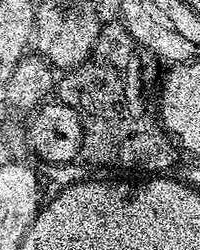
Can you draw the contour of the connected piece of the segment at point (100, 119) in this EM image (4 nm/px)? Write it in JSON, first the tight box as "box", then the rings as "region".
{"box":[55,22,179,173],"region":[[[106,22],[95,41],[95,49],[87,61],[78,67],[66,70],[55,87],[60,102],[75,109],[82,123],[82,145],[80,158],[97,167],[126,167],[129,171],[145,173],[169,173],[177,163],[179,148],[165,132],[156,118],[145,112],[145,91],[141,88],[141,55],[137,42],[129,36],[129,30],[120,22]]]}

